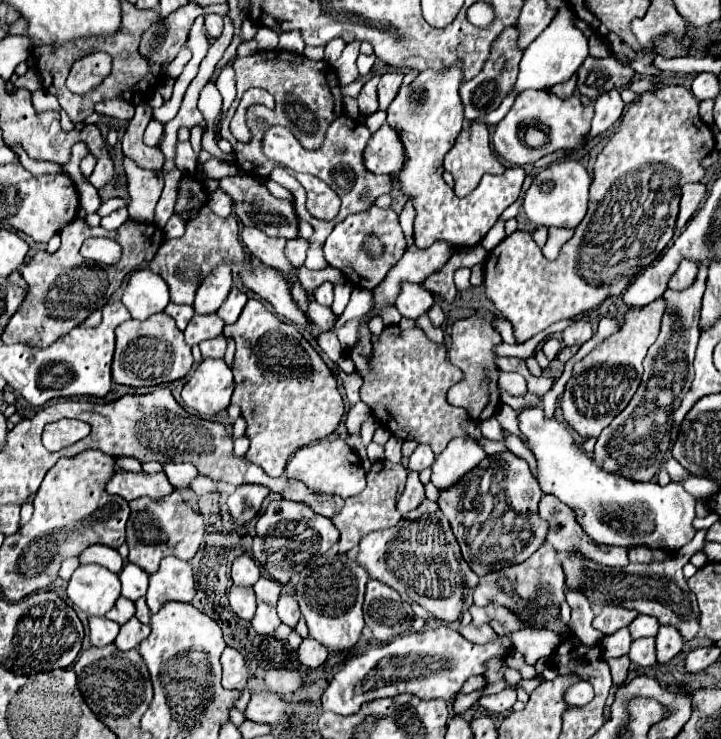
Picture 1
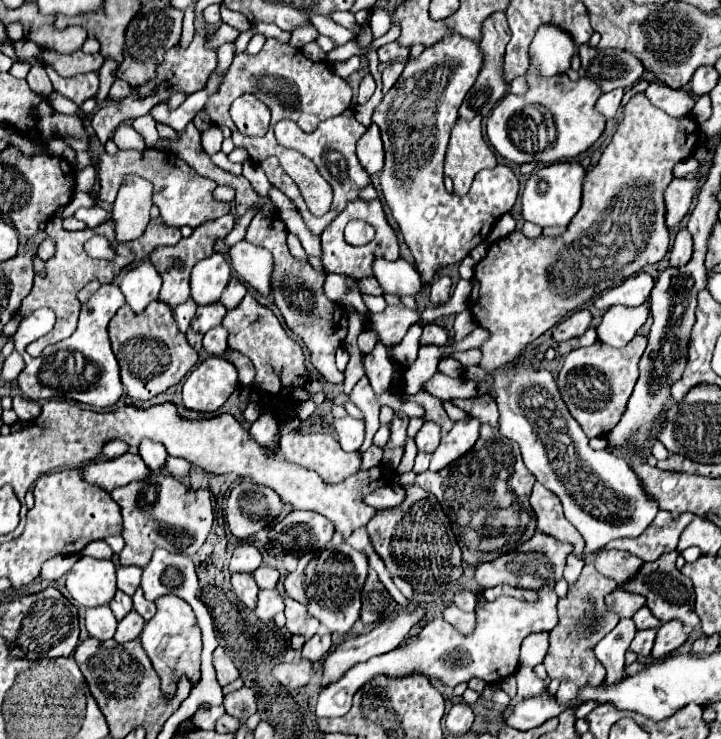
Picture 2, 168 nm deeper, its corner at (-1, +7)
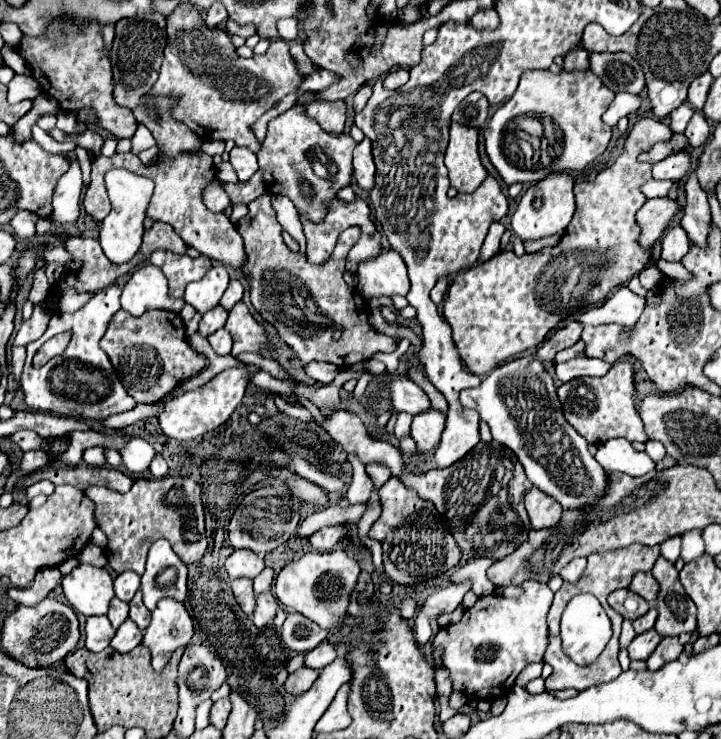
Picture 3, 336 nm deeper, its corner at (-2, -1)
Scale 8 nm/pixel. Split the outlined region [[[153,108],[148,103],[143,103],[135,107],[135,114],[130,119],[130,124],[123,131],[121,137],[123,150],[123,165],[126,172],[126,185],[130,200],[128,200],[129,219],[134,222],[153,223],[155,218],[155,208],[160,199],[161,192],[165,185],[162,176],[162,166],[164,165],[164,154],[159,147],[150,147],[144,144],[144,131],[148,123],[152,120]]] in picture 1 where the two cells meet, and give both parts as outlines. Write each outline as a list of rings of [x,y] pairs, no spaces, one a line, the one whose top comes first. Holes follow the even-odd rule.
[[[148,103],[135,107],[135,114],[121,137],[123,157],[133,160],[143,169],[161,170],[164,165],[164,154],[159,147],[144,144],[144,131],[152,120],[153,108]]]
[[[123,157],[123,165],[126,172],[126,185],[130,200],[128,200],[129,219],[134,222],[144,222],[145,224],[153,223],[155,218],[155,208],[160,199],[161,192],[165,185],[161,170],[143,169],[136,165],[133,160]]]

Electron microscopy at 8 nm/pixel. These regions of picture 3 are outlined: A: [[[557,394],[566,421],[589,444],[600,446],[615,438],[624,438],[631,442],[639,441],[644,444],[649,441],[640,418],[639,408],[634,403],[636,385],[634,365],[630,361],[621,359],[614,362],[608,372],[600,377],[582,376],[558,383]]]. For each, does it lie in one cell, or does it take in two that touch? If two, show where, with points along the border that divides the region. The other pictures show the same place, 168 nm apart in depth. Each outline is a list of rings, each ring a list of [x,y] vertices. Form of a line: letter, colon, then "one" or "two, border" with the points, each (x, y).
A: one

